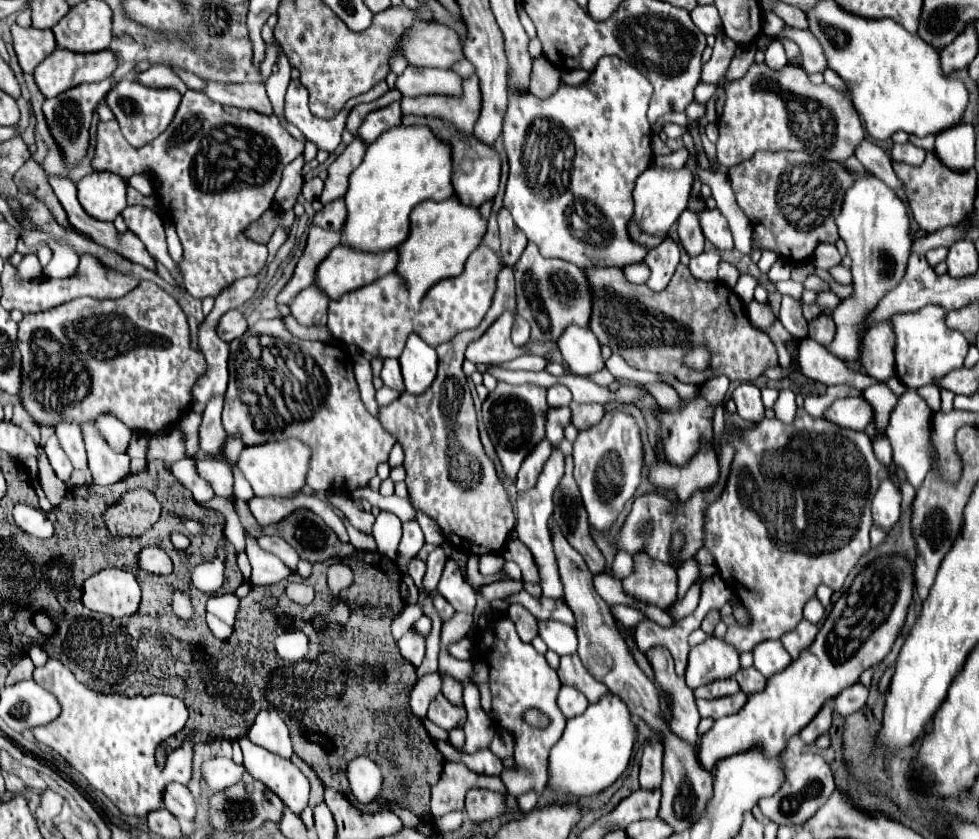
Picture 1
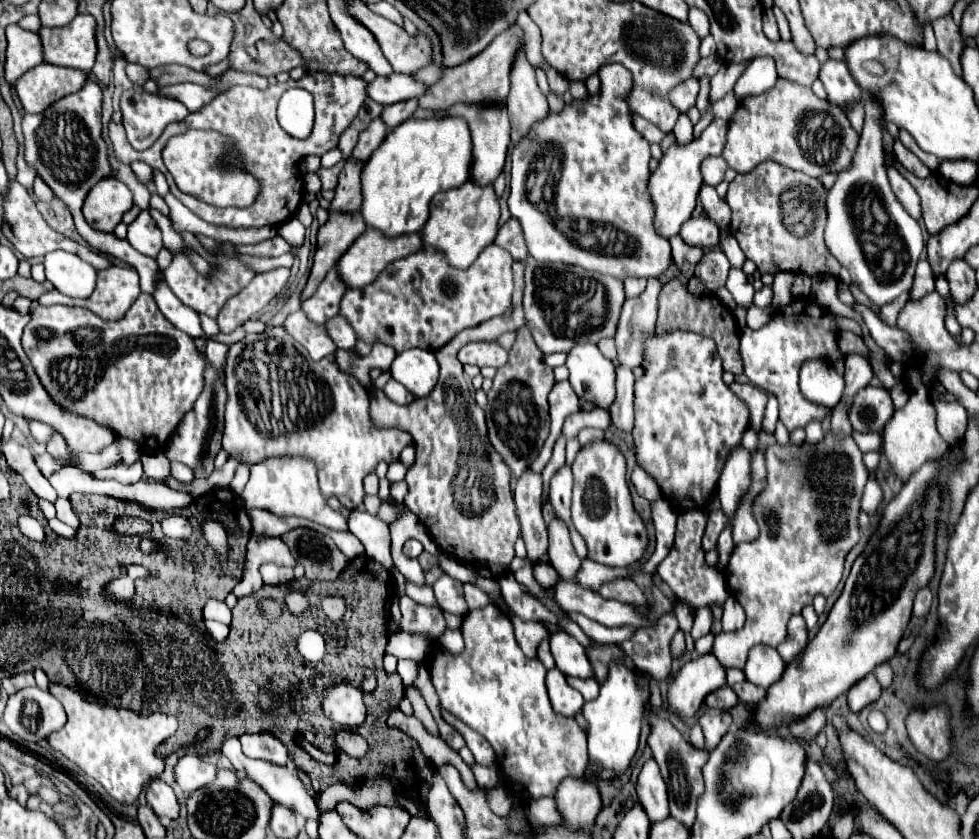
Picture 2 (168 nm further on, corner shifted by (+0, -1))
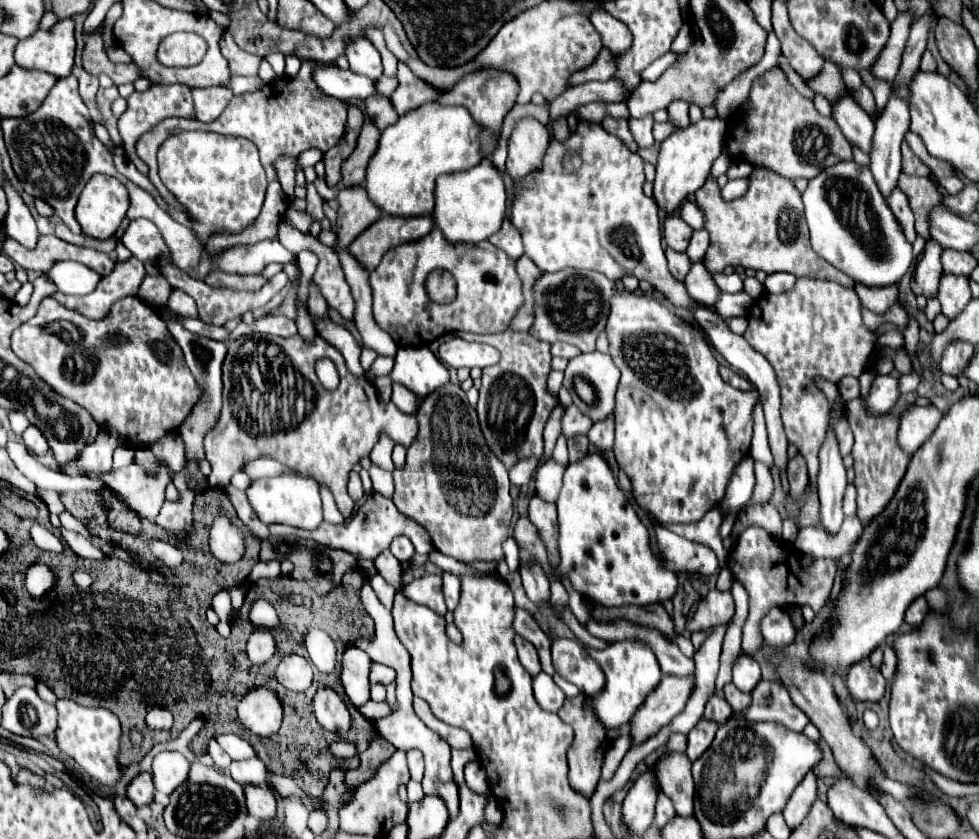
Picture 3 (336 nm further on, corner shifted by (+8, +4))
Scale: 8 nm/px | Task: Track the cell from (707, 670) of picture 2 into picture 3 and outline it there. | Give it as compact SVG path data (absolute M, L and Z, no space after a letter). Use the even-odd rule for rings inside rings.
M665 675L661 683L649 693L645 705L631 719L631 735L633 743L641 743L653 733L657 733L663 725L667 725L675 715L679 715L695 687L693 679L677 679L675 675Z

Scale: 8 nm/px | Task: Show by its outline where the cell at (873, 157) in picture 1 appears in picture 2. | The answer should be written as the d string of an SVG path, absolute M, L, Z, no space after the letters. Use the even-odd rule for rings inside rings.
M887 168L887 174L889 174L889 180L891 180L891 188L897 196L897 200L905 206L905 210L915 218L919 220L921 218L921 206L919 206L919 196L917 192L907 184L907 180L893 168Z

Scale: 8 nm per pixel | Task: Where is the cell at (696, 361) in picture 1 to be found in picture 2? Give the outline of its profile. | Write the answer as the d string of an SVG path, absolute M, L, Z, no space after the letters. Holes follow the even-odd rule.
M675 330L675 332L665 332L665 334L657 334L651 332L649 338L645 340L645 352L643 352L643 376L635 380L635 426L633 426L633 446L635 446L635 460L637 464L659 484L663 498L677 510L677 512L687 512L687 510L705 510L707 504L711 502L713 494L717 492L717 482L721 476L721 470L725 466L725 460L729 456L729 452L741 444L743 432L749 428L751 422L751 414L749 414L749 406L739 400L729 386L723 382L723 368L721 368L721 358L717 354L717 348L713 344L711 338L705 338L701 334L695 332L683 332L683 330Z

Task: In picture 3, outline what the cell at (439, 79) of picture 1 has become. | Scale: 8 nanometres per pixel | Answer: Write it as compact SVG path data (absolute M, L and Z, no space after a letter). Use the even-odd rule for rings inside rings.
M319 65L313 73L315 83L337 99L367 99L377 95L377 83L353 71L343 71L333 65Z

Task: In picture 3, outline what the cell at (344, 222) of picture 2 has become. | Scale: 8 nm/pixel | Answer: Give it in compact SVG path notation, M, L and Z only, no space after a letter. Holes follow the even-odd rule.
M363 187L341 189L337 201L339 201L339 211L335 223L335 235L337 235L337 245L333 247L335 253L349 247L351 241L381 215L379 207L375 207L369 201Z

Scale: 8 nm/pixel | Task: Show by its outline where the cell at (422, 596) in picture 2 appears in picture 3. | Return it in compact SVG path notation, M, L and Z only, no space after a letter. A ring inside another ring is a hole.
M383 551L375 559L375 567L385 577L385 581L389 585L393 585L397 591L401 591L401 587L403 587L403 567L401 567L401 561L395 555L391 555L391 551Z

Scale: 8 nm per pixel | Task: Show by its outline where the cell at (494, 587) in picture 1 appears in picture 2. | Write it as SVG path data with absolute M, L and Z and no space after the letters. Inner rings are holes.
M463 584L463 594L465 594L465 602L469 608L483 608L485 604L489 604L487 594L473 584Z

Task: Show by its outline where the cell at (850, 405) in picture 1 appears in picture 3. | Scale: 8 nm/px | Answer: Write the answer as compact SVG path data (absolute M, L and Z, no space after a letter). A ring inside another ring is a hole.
M877 375L869 395L863 397L863 407L867 415L885 415L897 401L897 377L893 375Z

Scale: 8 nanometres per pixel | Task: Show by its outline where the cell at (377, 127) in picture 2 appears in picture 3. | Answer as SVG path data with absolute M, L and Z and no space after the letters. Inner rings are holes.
M385 95L369 97L365 101L365 113L369 115L369 119L373 119L373 123L379 131L383 131L385 127L393 125L399 119L399 115L395 113L389 97L385 97Z

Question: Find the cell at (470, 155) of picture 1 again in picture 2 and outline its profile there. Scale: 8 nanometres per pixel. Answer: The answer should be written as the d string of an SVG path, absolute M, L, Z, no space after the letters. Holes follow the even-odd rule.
M453 104L447 110L423 110L417 108L413 118L443 118L443 116L461 116L469 122L471 138L473 138L473 168L471 178L477 184L489 184L493 182L505 166L507 150L511 144L511 126L509 126L509 114L507 108L501 104Z

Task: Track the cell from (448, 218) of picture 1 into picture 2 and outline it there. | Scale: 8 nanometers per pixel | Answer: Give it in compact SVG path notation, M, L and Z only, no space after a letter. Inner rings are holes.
M467 180L461 188L445 190L433 198L429 224L423 228L423 246L437 246L441 248L449 262L455 268L469 268L477 254L493 244L497 230L499 230L499 198L493 190L493 184L479 186L473 180Z

